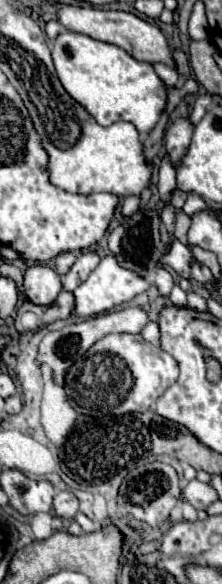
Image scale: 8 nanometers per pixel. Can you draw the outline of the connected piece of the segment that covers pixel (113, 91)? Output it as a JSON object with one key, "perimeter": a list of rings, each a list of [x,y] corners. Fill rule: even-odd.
{"perimeter":[[[63,30],[53,42],[53,62],[63,88],[93,114],[97,124],[111,126],[113,122],[131,122],[139,132],[149,132],[165,110],[167,90],[153,66],[137,62],[115,44],[93,40],[91,36]]]}

